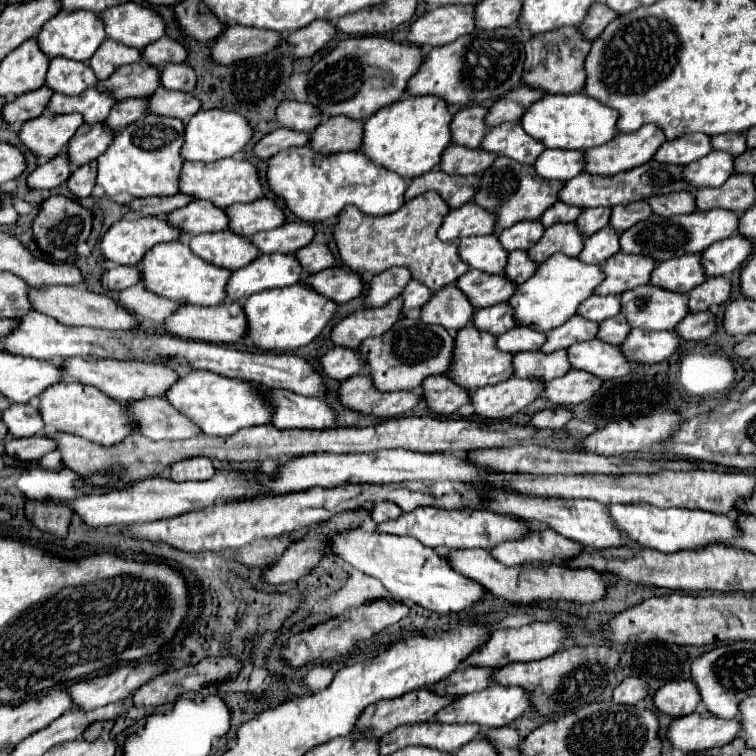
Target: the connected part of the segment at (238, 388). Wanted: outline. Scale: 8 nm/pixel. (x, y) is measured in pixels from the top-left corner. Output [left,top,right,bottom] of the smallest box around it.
[166,371,274,435]

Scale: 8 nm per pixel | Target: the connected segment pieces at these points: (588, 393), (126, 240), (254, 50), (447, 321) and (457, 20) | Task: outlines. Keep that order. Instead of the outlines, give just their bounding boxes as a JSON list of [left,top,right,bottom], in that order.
[[542,369,602,405],[100,215,182,265],[212,25,282,63],[420,285,474,331],[408,5,476,49]]

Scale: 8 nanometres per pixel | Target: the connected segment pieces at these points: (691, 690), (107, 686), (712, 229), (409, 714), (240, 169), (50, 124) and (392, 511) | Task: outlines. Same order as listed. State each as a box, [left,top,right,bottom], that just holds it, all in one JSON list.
[[654,681,700,717],[68,661,160,711],[620,209,740,261],[354,687,456,737],[180,157,264,207],[20,115,84,157],[370,503,402,523]]

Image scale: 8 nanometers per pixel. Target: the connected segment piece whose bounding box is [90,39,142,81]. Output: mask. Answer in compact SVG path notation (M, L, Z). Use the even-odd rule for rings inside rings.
M106 39L106 41L98 47L96 55L92 55L90 67L94 69L96 77L98 77L100 81L104 81L104 79L108 79L118 67L128 65L128 63L136 63L136 61L140 61L140 59L142 59L142 51L140 51L140 49L136 49L136 47L126 47L126 45L118 43L118 41Z

